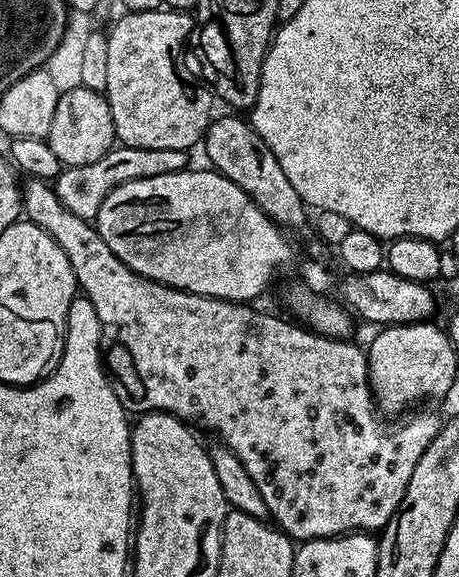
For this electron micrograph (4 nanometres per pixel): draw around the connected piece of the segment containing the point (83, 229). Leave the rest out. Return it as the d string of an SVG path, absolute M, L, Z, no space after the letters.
M32 178L24 181L23 212L32 224L42 228L59 245L63 254L67 254L67 262L71 262L71 270L77 279L78 289L83 296L85 292L90 306L93 307L92 315L98 321L101 319L103 323L114 324L117 327L117 340L121 343L122 350L129 355L130 366L137 371L137 376L141 379L135 381L134 384L120 384L119 382L113 384L115 394L126 413L166 412L190 425L202 424L203 427L210 428L217 435L214 437L226 448L231 449L235 458L239 458L239 462L243 462L247 474L251 474L255 486L259 486L259 494L263 494L263 502L267 502L267 510L275 521L276 527L294 541L322 540L332 536L343 536L347 532L373 534L384 529L403 502L403 494L407 494L407 482L411 482L411 474L415 474L415 466L419 466L419 458L423 458L423 450L427 450L427 446L431 446L435 434L439 434L443 420L433 412L414 411L412 413L414 416L410 420L405 420L398 426L397 436L385 436L384 430L381 429L380 418L382 419L382 417L379 415L379 409L373 399L373 390L369 387L369 357L362 345L360 348L359 345L352 344L354 341L349 338L333 340L329 336L318 336L317 333L309 331L300 323L290 322L288 319L280 320L279 317L272 316L269 312L260 312L259 309L253 308L257 306L249 302L220 300L214 296L191 294L139 275L113 253L111 246L107 246L107 242L103 242L103 238L90 221L79 218L79 214L71 214L71 210L67 210L67 206L63 206L63 202L59 202L56 191L46 181Z

